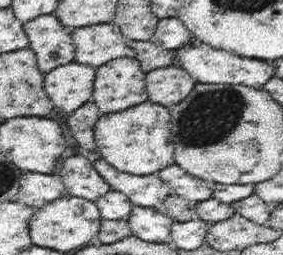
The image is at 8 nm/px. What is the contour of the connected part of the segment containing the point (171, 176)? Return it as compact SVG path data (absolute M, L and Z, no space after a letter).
M177 163L160 170L157 175L167 184L170 192L195 204L209 200L213 196L214 182L195 178L195 176L183 170Z

